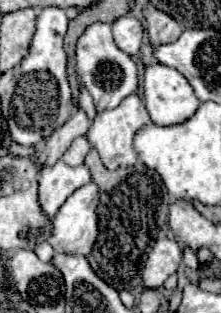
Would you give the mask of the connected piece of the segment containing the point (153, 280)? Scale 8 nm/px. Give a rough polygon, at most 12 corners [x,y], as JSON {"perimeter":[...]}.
{"perimeter":[[172,236],[156,240],[142,286],[158,290],[176,274],[182,248]]}

